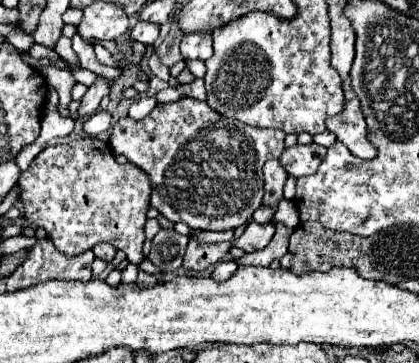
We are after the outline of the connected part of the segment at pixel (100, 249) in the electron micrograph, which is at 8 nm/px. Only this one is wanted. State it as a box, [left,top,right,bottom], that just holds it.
[91,243,115,261]

